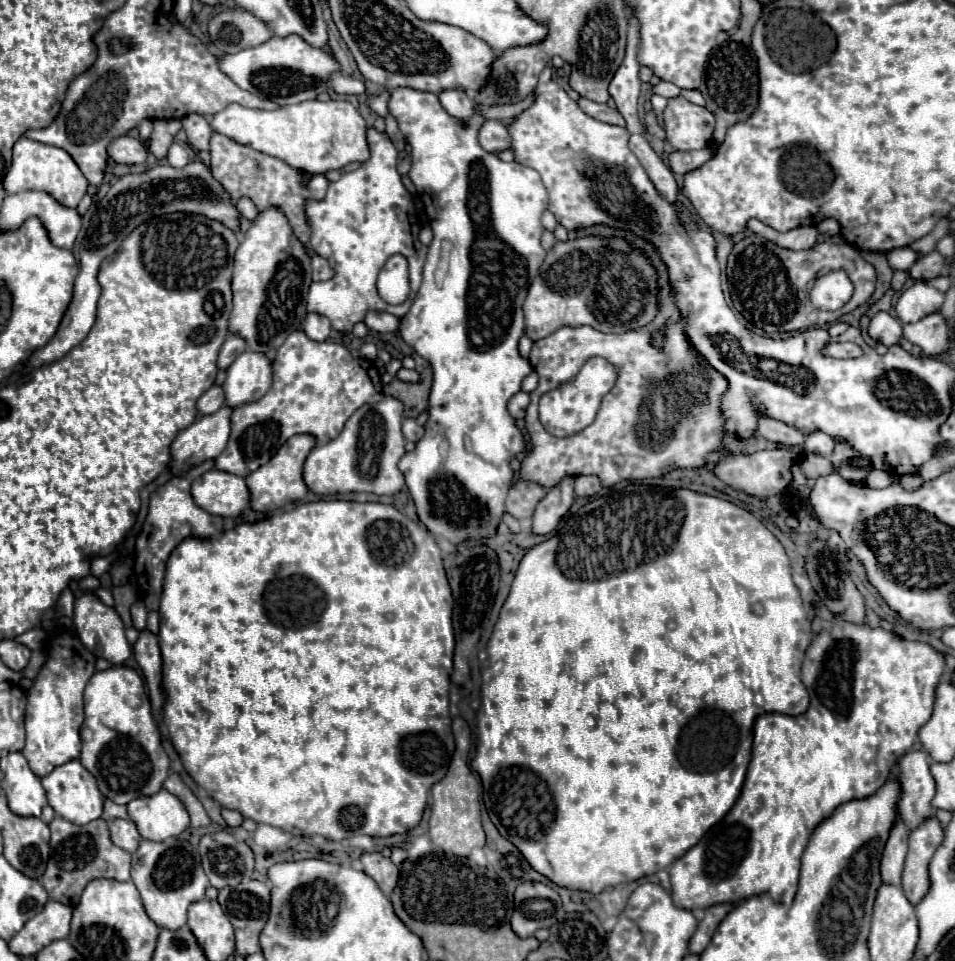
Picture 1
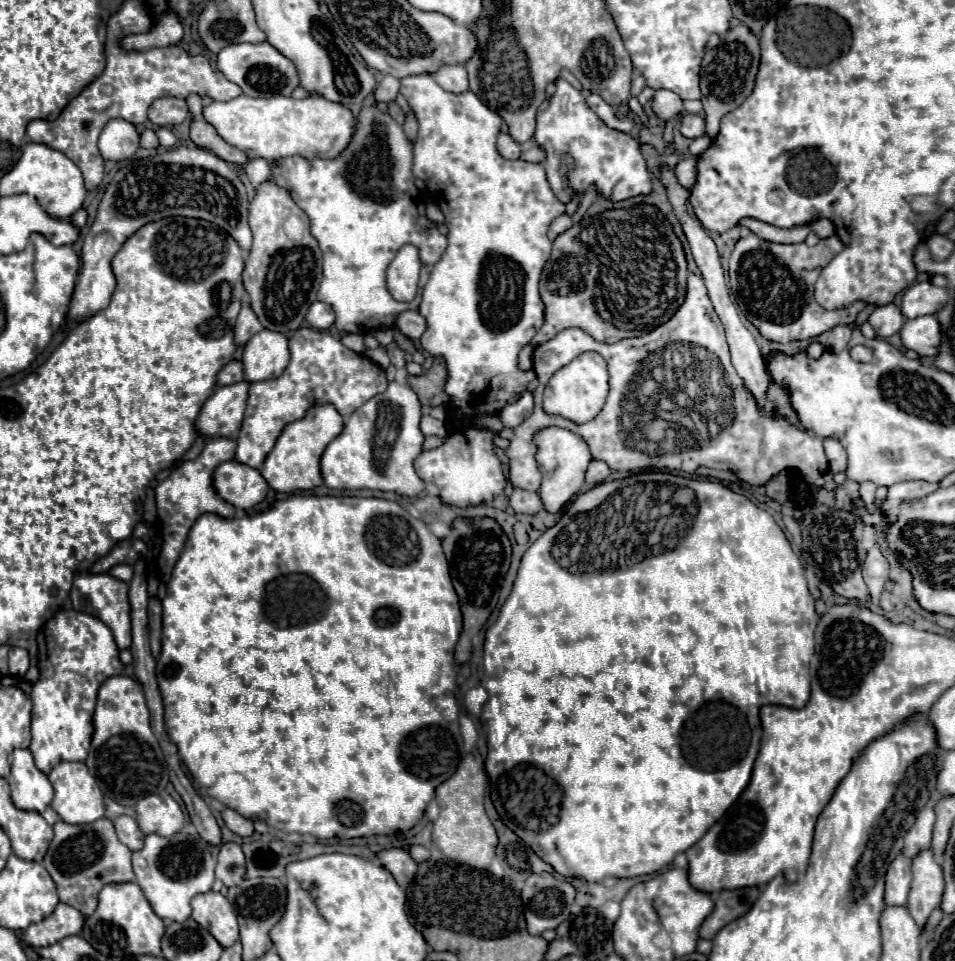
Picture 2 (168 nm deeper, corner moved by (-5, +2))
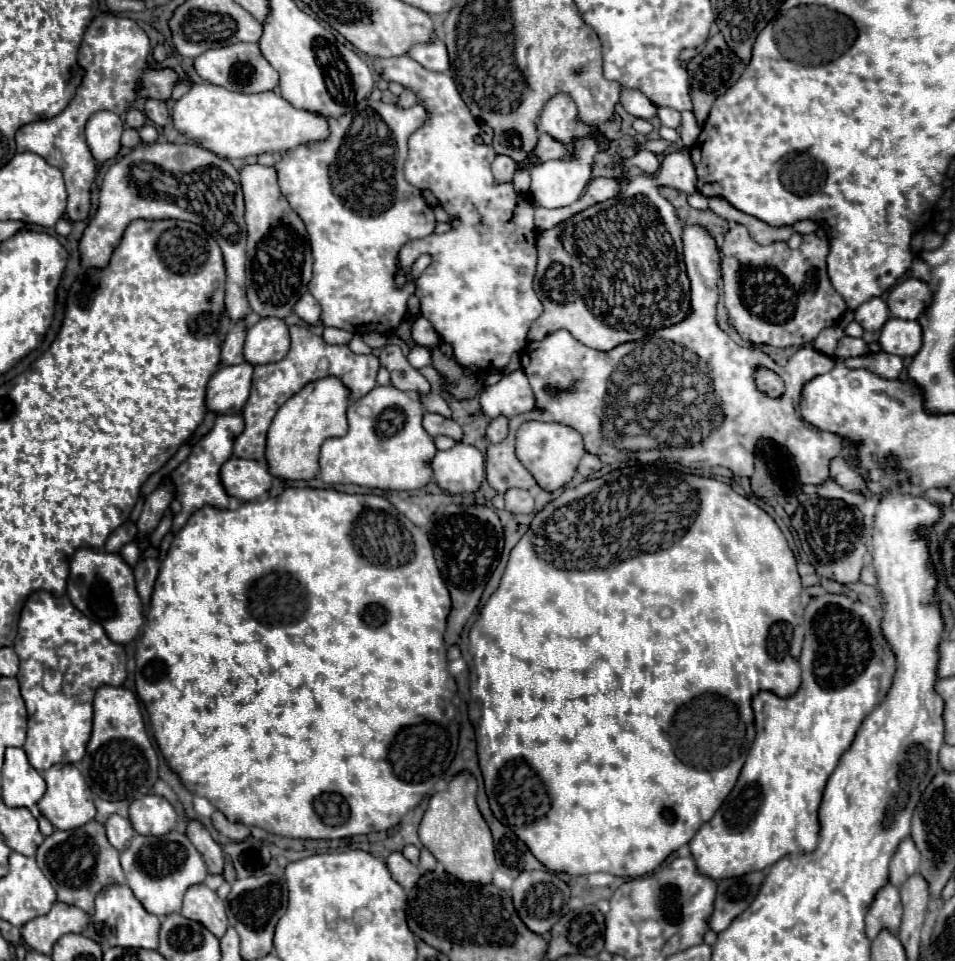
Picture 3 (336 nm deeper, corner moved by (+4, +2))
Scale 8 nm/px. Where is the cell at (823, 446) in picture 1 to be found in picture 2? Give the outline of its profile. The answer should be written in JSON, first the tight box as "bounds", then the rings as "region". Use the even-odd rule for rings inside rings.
{"bounds":[824,439,848,473],"region":[[[826,439],[826,441],[824,441],[824,449],[826,449],[828,461],[830,461],[830,471],[832,471],[832,473],[844,473],[848,463],[846,463],[846,451],[844,451],[844,447],[840,445],[840,441],[836,441],[836,439]]]}

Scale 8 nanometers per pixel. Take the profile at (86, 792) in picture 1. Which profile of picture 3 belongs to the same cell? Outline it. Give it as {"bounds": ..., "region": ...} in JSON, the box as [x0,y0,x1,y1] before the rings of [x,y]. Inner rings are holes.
{"bounds":[37,763,95,829],"region":[[[61,763],[53,765],[51,769],[43,773],[43,779],[47,783],[47,791],[43,799],[37,803],[37,807],[53,823],[55,829],[75,829],[95,817],[95,805],[93,805],[91,791],[85,779],[81,779],[81,773],[75,765],[62,765]]]}

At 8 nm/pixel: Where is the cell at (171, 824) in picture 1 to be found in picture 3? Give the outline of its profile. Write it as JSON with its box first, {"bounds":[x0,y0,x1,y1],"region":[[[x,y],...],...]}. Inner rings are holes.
{"bounds":[129,795,177,835],"region":[[[143,795],[129,805],[129,821],[139,835],[165,835],[175,827],[177,813],[161,795]]]}

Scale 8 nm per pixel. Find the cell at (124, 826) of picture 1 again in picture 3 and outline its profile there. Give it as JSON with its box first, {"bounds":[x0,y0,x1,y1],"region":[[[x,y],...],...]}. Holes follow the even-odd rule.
{"bounds":[105,815,135,851],"region":[[[111,815],[105,821],[105,829],[107,829],[107,839],[109,843],[117,849],[117,851],[125,851],[129,847],[129,841],[135,835],[135,829],[131,827],[127,817],[119,817],[119,815]]]}

